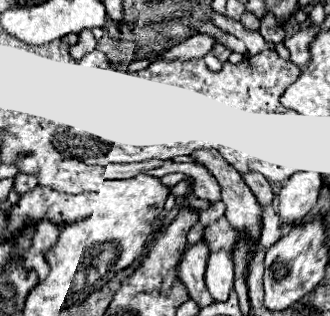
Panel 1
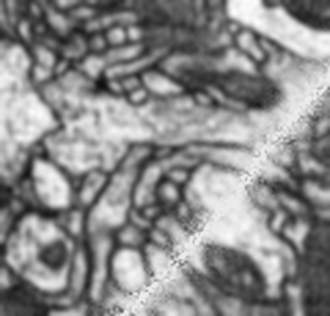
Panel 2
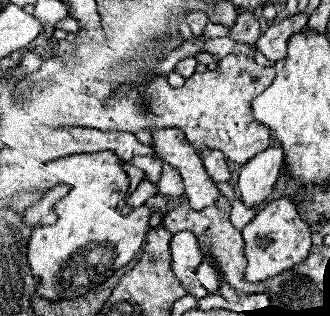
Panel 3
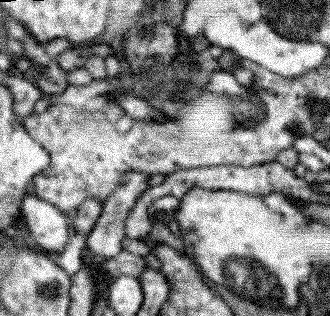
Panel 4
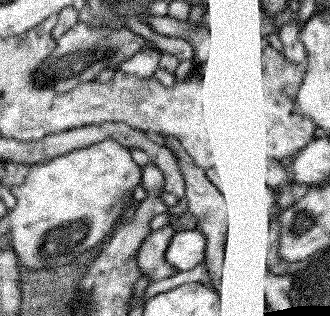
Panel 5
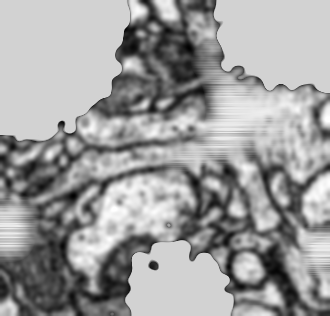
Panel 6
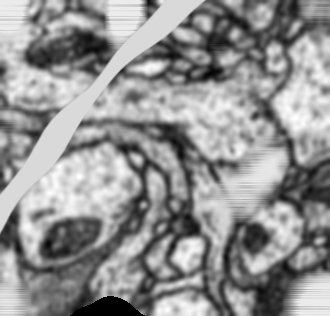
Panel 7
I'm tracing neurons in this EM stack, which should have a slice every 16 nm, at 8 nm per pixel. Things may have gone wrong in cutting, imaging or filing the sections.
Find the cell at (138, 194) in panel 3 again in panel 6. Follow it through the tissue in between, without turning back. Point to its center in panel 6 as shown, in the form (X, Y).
(216, 213)

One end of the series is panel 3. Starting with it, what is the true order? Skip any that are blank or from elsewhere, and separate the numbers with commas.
3, 6, 4, 1, 2, 5, 7

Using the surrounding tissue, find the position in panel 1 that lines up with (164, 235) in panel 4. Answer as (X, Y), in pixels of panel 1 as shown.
(182, 203)

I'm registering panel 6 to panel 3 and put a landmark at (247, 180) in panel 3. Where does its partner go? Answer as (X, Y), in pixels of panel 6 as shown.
(308, 206)

